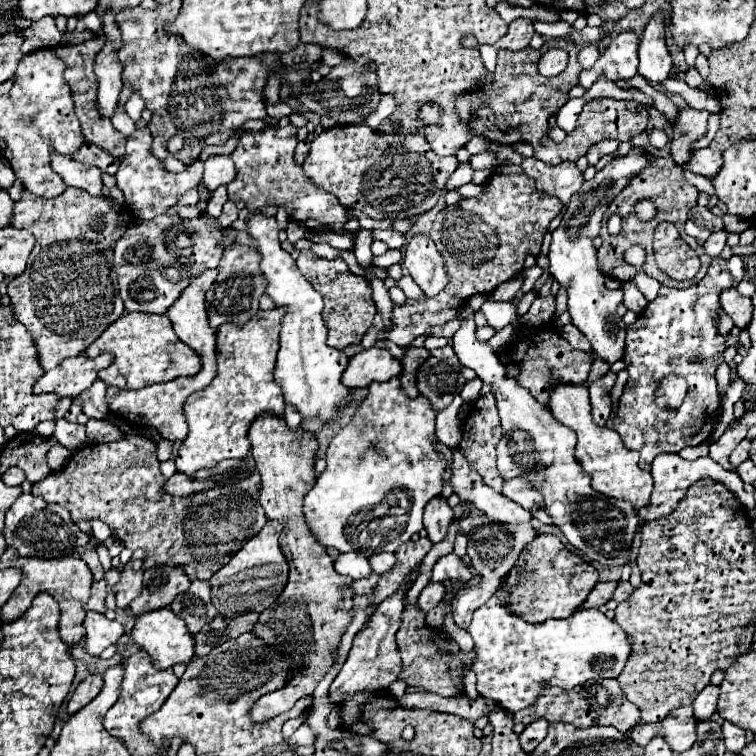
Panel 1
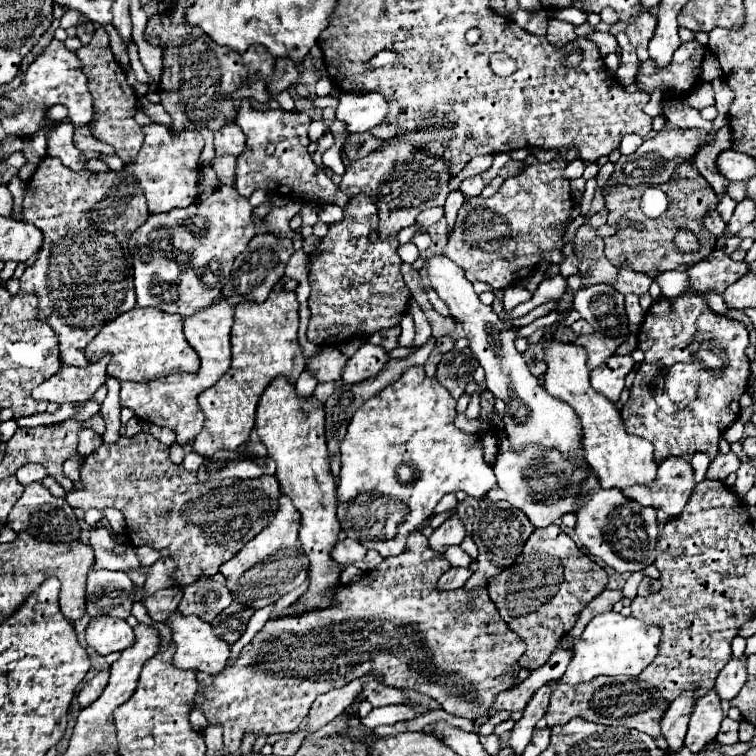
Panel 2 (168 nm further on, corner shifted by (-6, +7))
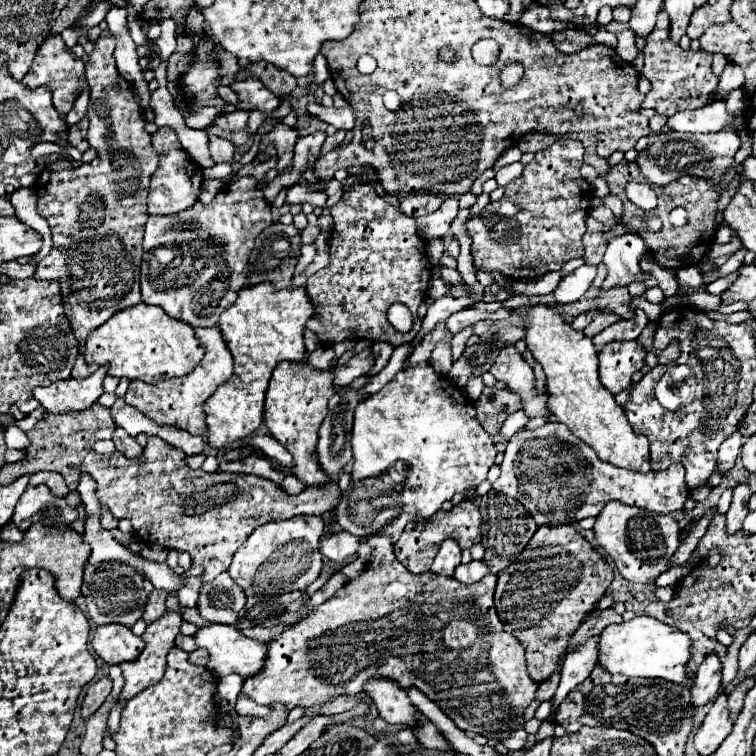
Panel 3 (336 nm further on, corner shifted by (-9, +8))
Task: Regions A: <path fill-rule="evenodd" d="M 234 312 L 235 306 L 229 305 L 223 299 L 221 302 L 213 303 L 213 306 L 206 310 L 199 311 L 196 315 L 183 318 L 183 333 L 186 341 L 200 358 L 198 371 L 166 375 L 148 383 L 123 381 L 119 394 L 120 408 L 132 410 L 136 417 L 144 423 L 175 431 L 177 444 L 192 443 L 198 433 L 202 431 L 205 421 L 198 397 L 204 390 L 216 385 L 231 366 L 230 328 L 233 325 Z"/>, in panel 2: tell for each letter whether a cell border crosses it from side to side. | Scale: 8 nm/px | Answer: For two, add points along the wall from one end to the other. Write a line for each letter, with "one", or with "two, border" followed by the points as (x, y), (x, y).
A: one

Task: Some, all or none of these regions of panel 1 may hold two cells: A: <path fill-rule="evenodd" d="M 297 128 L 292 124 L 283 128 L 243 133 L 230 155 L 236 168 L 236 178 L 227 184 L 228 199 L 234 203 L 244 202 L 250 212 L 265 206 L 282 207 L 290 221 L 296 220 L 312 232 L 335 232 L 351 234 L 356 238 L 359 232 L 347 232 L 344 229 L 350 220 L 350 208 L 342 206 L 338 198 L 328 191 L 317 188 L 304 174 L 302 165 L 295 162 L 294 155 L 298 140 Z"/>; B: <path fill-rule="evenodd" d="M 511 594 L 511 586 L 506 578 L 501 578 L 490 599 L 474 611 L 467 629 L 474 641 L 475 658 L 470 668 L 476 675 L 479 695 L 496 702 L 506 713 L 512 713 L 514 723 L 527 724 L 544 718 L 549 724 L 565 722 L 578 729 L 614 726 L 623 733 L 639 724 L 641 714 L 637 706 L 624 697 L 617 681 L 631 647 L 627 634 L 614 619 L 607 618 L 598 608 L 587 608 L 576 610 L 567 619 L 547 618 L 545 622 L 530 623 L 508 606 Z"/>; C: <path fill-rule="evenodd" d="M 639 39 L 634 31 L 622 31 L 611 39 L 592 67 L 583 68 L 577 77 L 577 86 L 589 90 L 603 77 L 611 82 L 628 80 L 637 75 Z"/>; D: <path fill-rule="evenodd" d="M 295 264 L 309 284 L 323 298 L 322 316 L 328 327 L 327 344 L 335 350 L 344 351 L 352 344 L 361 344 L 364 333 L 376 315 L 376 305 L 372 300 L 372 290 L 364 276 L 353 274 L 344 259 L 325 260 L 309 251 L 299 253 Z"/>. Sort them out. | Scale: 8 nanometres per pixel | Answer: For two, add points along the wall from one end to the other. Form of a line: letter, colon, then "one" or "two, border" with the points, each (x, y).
A: one
B: two, border (616, 679), (596, 678), (569, 689), (548, 686), (532, 705), (513, 715)
C: one
D: one

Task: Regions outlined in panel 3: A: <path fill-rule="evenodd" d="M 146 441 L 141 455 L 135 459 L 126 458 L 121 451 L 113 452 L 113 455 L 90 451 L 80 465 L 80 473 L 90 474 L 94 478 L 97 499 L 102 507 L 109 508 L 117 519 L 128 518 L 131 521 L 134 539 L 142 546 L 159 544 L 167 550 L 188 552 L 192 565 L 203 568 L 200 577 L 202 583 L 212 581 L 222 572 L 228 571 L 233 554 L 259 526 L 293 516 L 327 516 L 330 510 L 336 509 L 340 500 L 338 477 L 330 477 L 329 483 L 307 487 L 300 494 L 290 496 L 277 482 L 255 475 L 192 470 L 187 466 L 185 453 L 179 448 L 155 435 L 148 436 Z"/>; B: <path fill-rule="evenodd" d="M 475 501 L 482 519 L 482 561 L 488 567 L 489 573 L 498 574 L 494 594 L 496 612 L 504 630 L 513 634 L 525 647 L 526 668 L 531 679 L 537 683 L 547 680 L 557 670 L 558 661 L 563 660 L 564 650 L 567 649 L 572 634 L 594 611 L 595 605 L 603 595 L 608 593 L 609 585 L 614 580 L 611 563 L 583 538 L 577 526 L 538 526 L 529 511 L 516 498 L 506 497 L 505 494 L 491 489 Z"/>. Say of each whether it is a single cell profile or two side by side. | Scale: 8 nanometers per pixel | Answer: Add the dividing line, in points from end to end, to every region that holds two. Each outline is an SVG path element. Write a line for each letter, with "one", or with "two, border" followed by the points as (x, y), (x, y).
A: one
B: two, border (538, 526), (516, 558), (498, 575)

